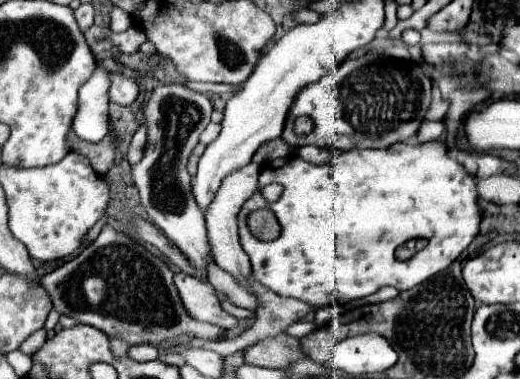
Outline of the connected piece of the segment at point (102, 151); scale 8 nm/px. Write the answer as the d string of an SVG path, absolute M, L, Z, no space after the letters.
M70 137L68 147L70 147L70 151L76 151L76 153L82 153L84 157L88 157L90 165L98 173L106 173L110 169L110 163L114 161L114 153L116 153L116 147L110 141L110 137L106 137L104 141L100 141L96 145L90 145L90 143L84 143L84 141L76 141L74 137Z

